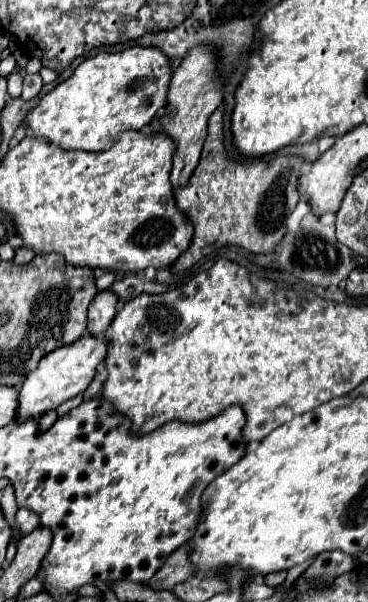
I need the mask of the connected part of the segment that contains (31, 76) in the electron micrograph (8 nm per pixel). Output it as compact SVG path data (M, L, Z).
M25 73L21 97L23 99L33 99L41 91L41 85L43 85L43 79L41 79L39 73Z

